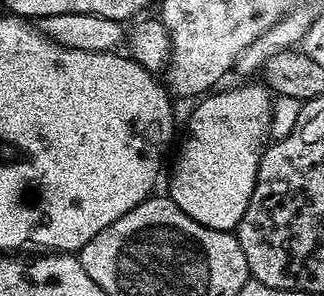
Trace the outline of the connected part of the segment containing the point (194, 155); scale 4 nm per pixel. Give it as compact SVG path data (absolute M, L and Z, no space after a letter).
M240 83L237 89L209 92L193 104L197 105L188 117L188 134L180 145L166 193L202 227L232 231L246 215L246 203L250 203L260 155L266 145L264 136L267 138L270 133L274 104L263 84L252 84Z

